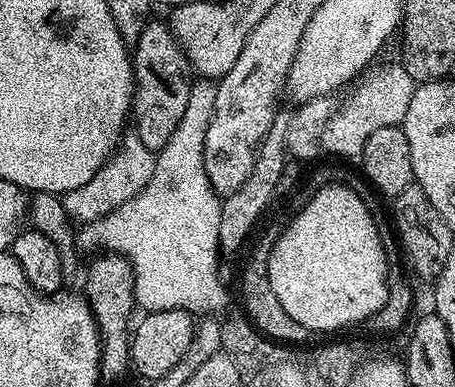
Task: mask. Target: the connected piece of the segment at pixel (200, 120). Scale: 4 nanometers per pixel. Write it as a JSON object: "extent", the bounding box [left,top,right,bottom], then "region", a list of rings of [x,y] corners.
{"extent":[77,78,228,313],"region":[[[196,78],[189,89],[189,106],[181,116],[177,133],[173,133],[169,145],[156,154],[155,172],[148,184],[131,200],[118,205],[99,220],[82,224],[77,231],[77,243],[82,250],[84,247],[93,251],[91,253],[114,253],[127,259],[134,271],[135,302],[147,313],[165,309],[219,313],[228,306],[227,291],[219,280],[219,230],[223,204],[205,173],[205,133],[209,133],[209,121],[213,121],[213,105],[217,105],[216,84],[210,79]]]}

